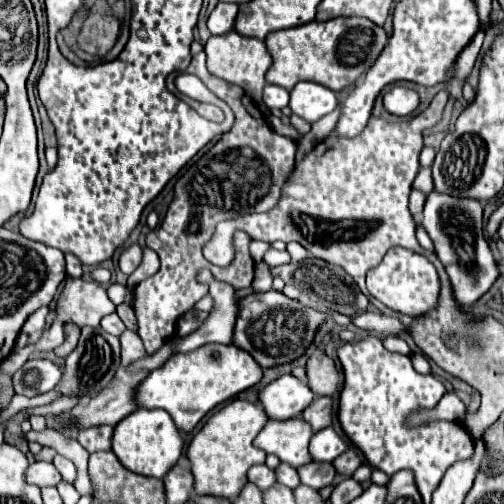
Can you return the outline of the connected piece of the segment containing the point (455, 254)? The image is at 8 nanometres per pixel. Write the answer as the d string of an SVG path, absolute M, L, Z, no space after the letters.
M432 190L424 204L424 220L428 236L434 242L434 250L444 264L452 286L454 296L460 306L472 306L498 278L498 266L488 248L488 242L482 234L482 210L478 200L460 200L448 194L440 194Z

